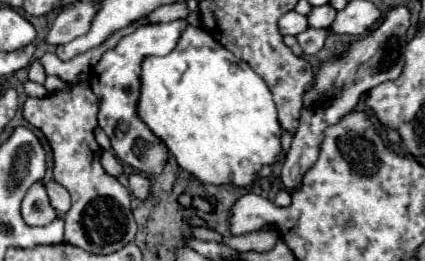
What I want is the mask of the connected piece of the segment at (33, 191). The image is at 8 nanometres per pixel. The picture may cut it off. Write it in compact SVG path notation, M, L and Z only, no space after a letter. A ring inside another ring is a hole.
M47 169L46 175L40 181L36 181L28 189L26 197L22 199L22 217L24 217L26 225L40 227L40 225L48 225L48 223L52 223L56 219L56 211L50 205L46 189L44 189L44 185L52 179L53 171L52 169Z

